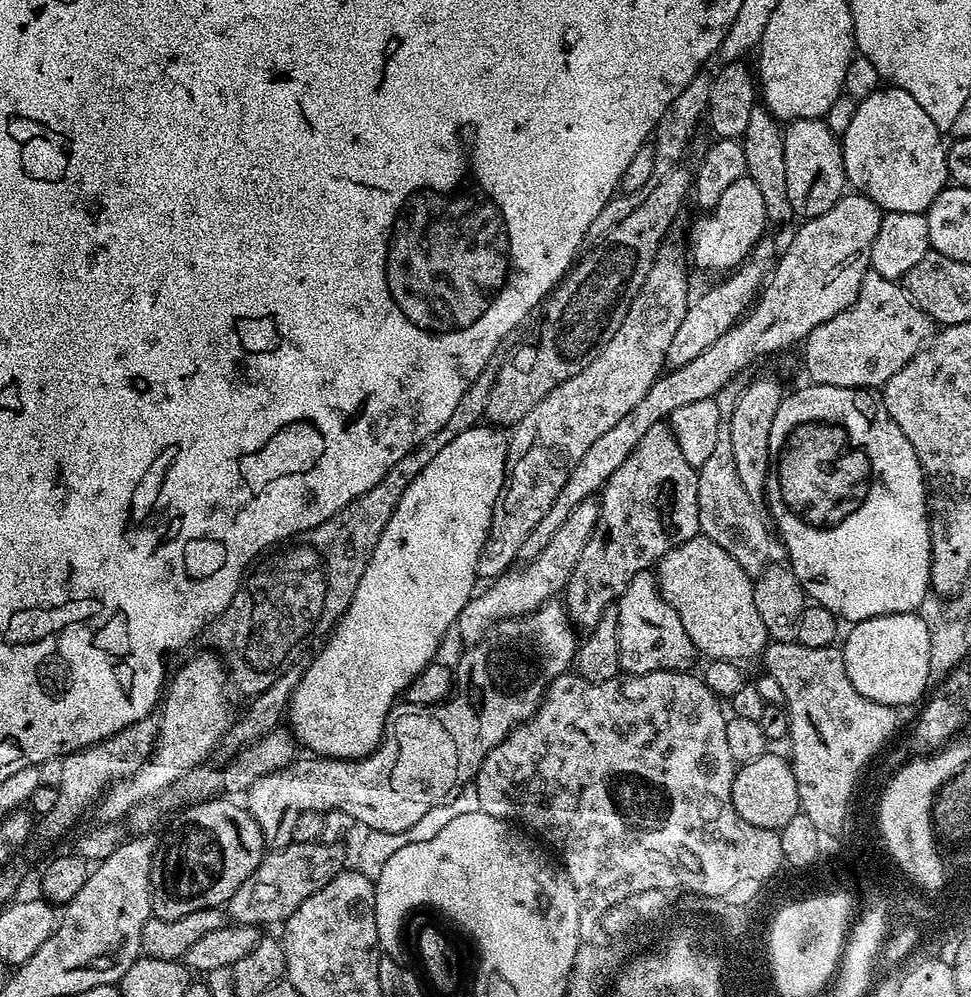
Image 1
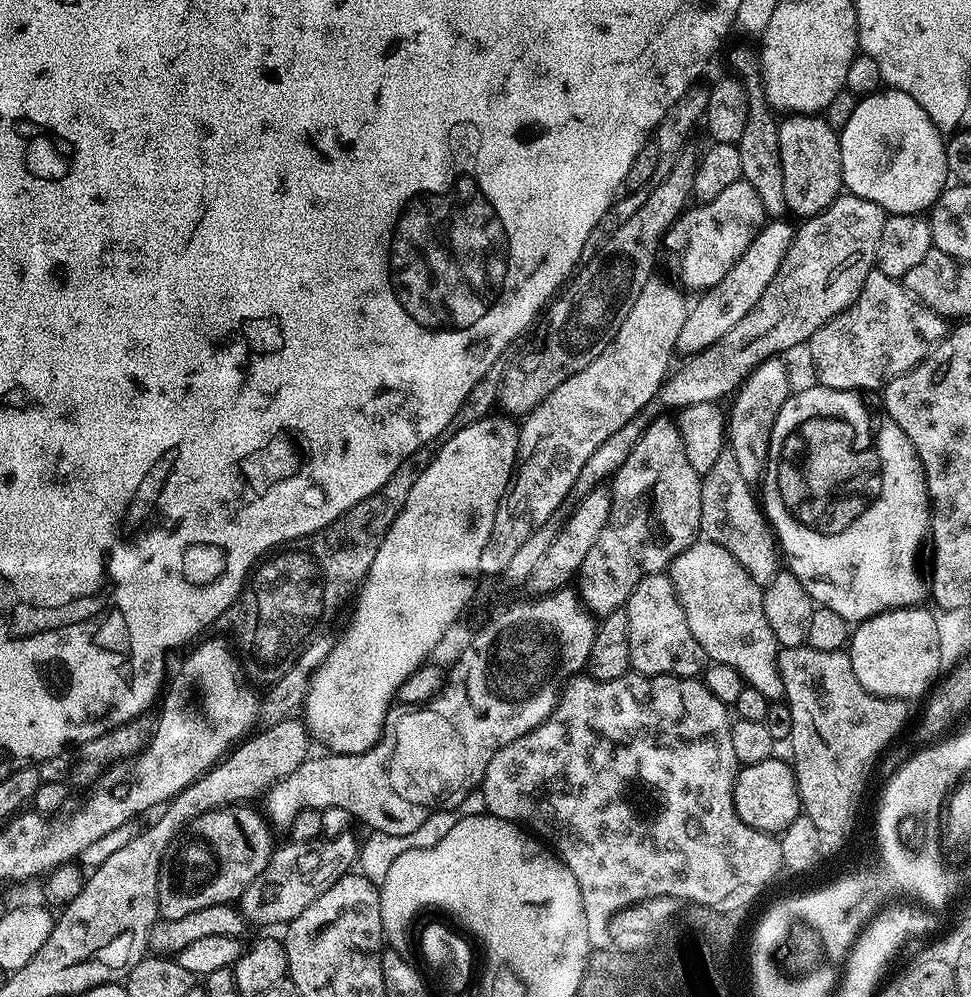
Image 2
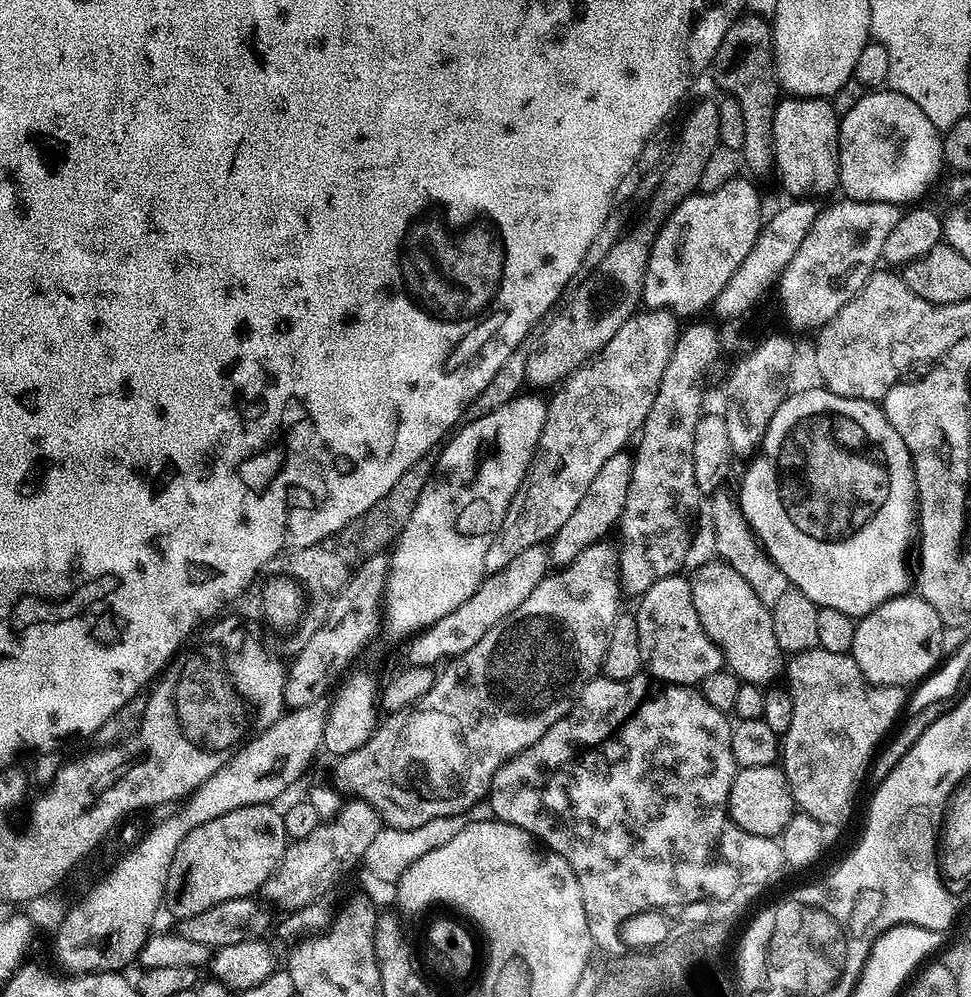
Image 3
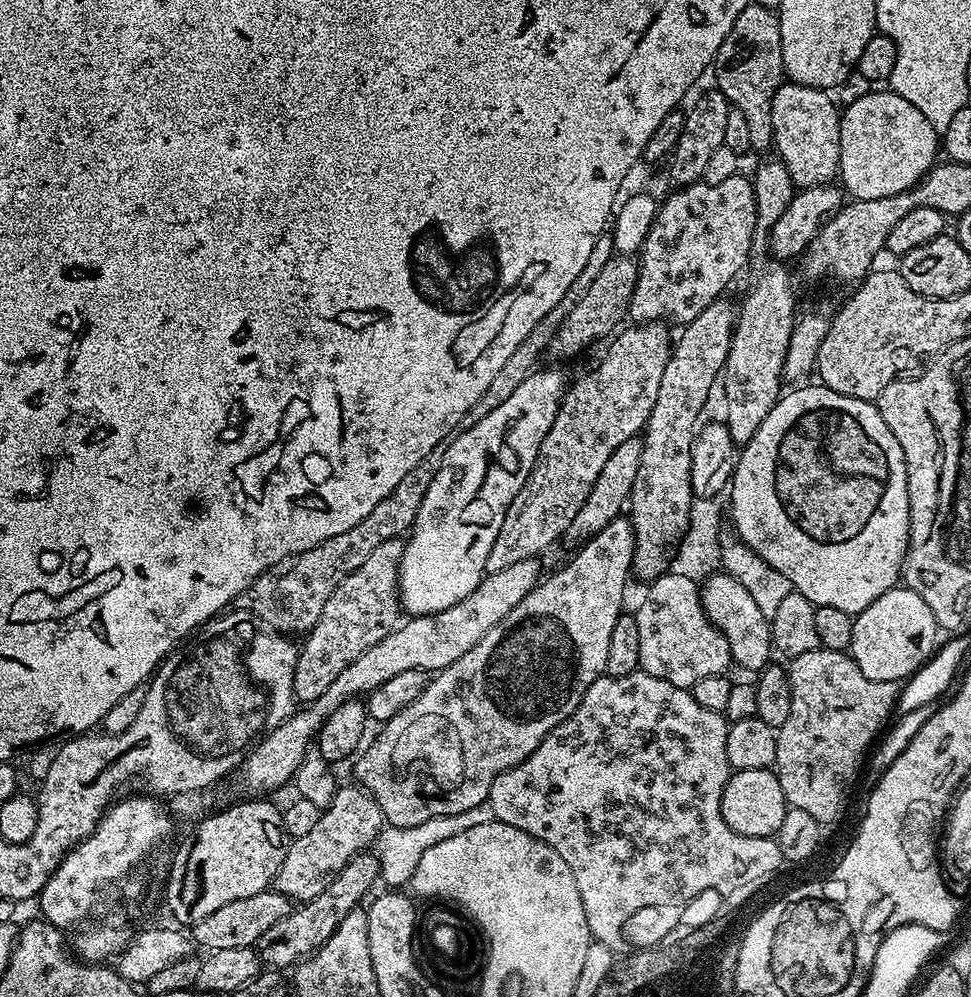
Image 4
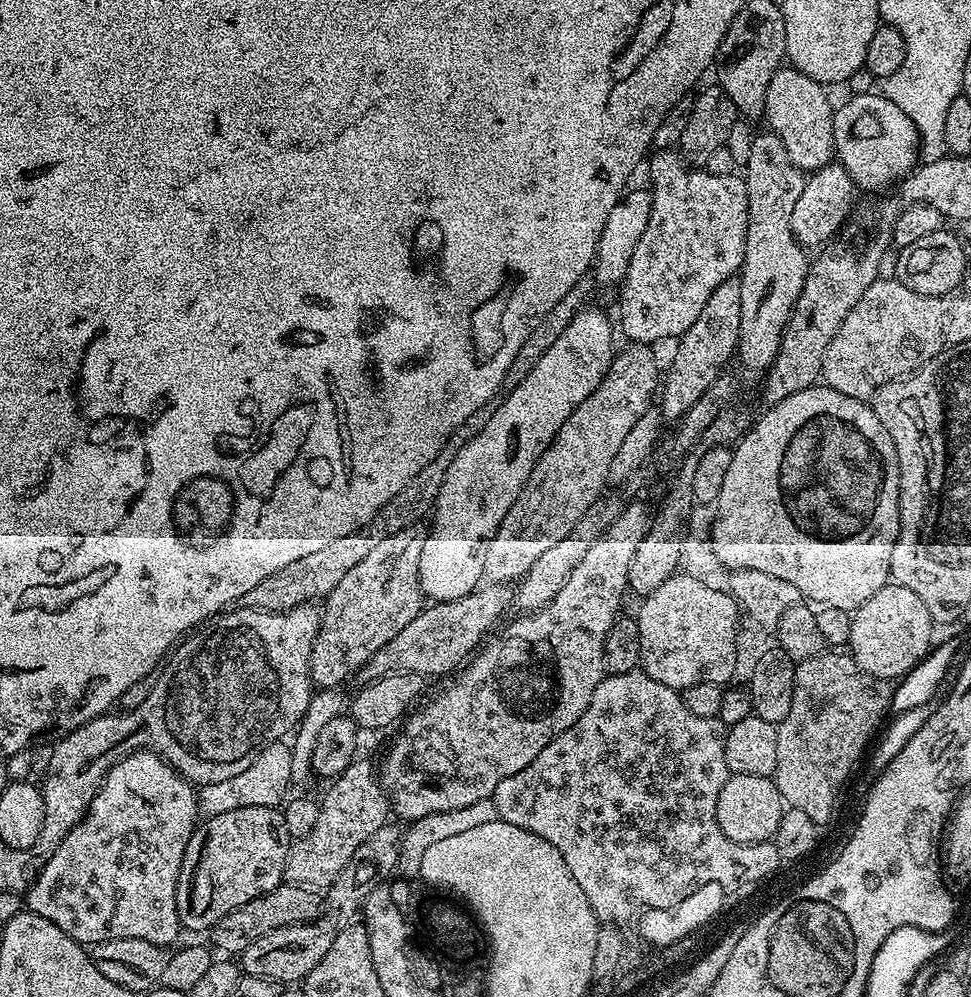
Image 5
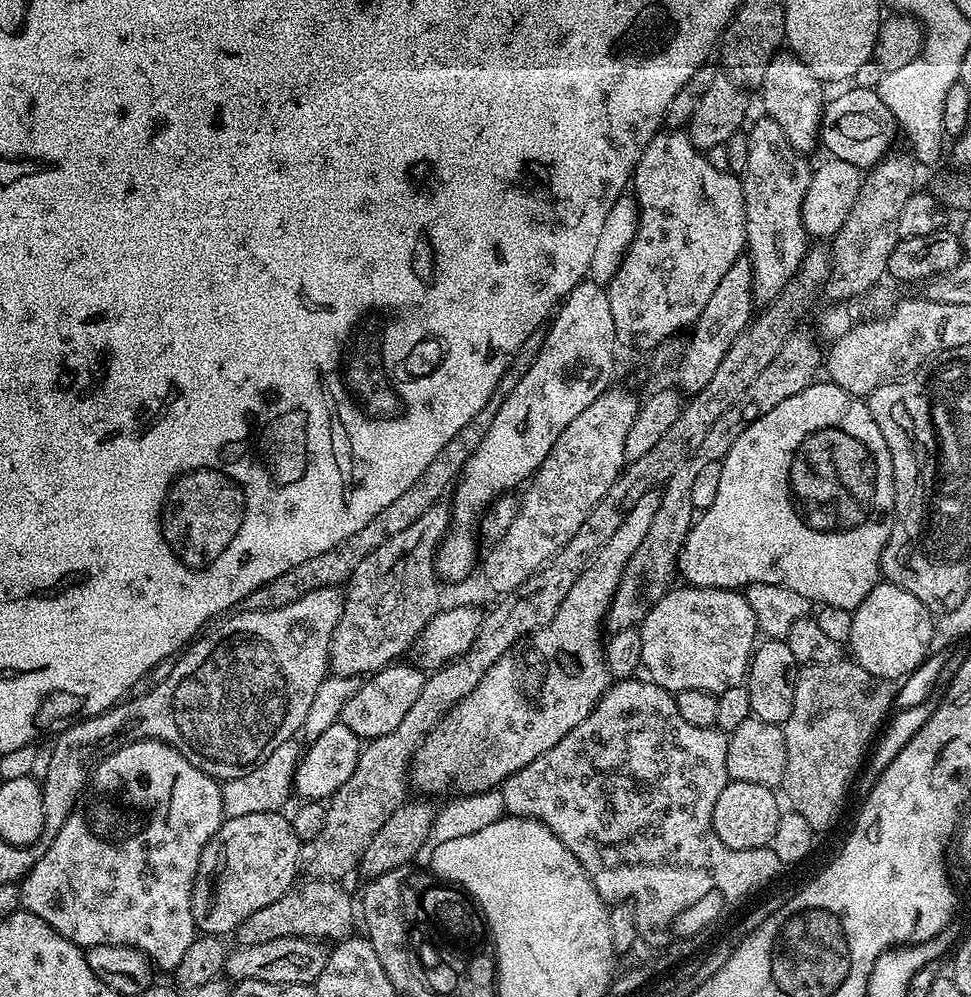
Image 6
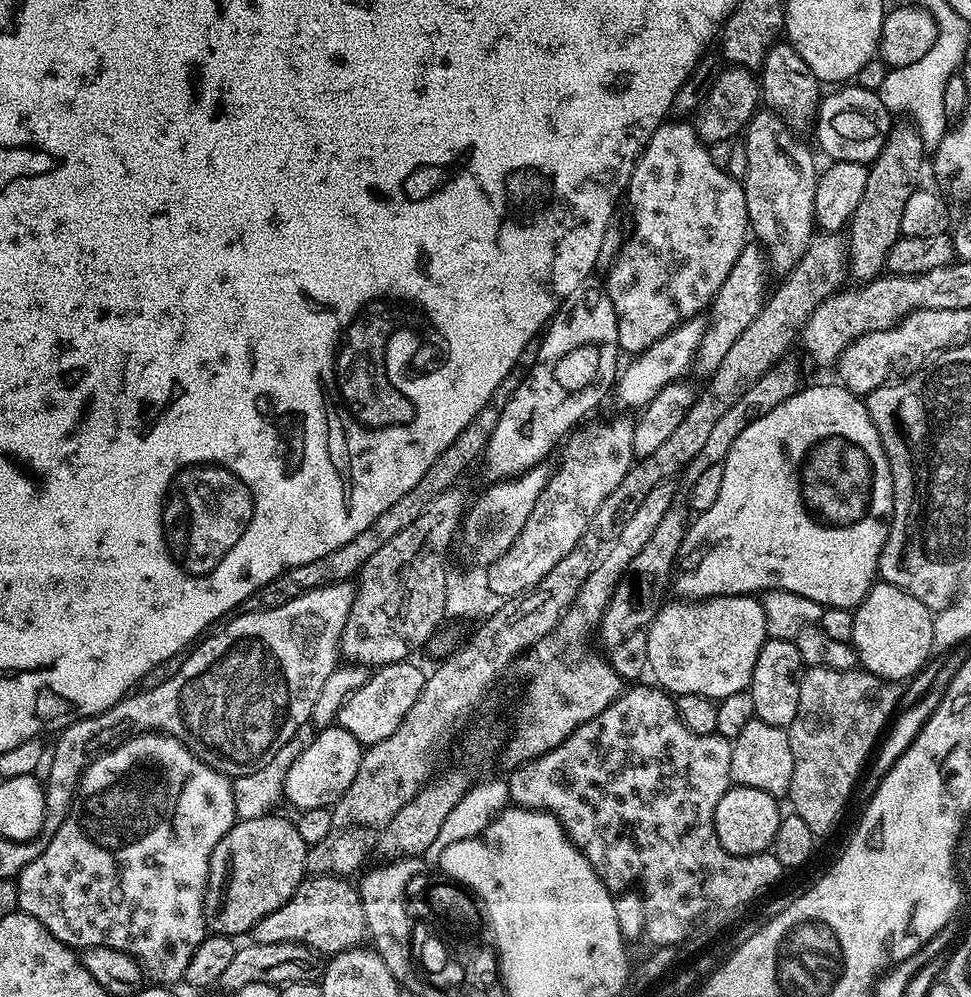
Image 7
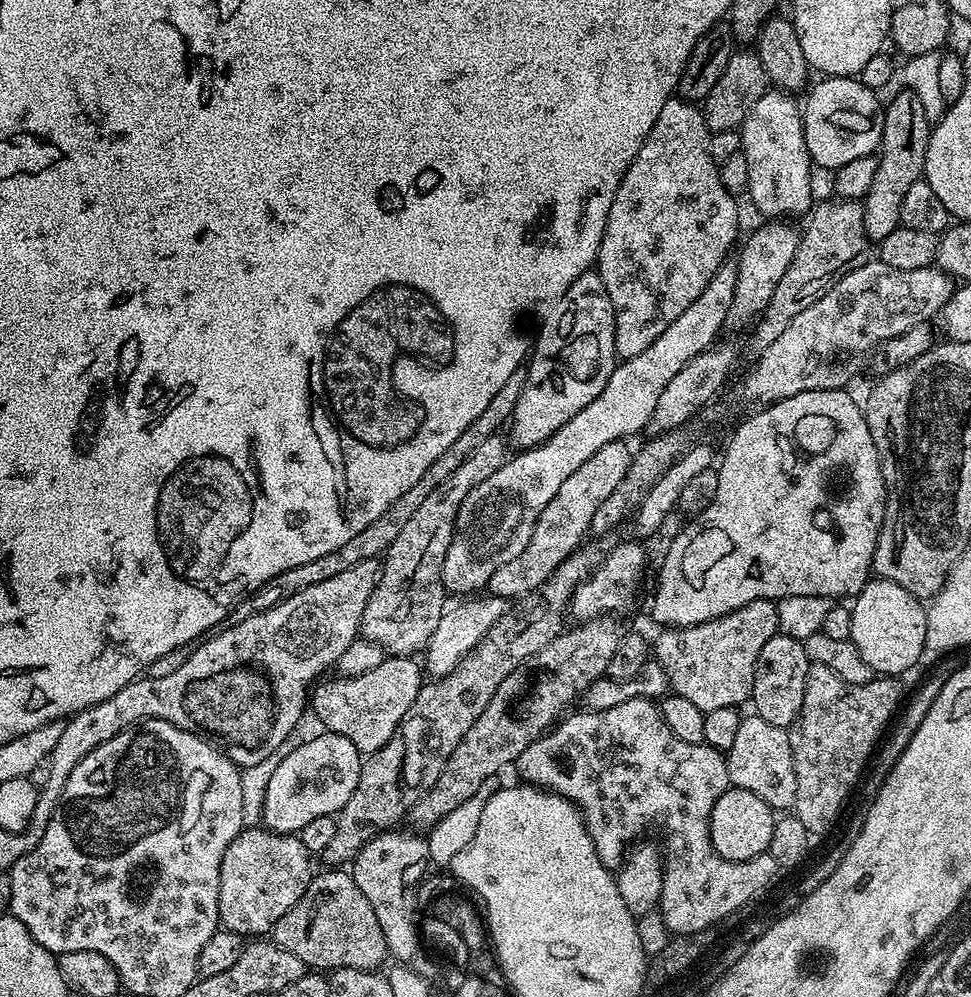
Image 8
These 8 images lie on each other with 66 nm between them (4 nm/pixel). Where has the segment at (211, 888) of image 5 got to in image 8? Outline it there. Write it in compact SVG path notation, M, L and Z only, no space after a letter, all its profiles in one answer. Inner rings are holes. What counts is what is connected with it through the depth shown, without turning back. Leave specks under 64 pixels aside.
M248 826L226 850L220 867L218 914L223 927L245 938L260 938L306 894L314 869L299 835Z

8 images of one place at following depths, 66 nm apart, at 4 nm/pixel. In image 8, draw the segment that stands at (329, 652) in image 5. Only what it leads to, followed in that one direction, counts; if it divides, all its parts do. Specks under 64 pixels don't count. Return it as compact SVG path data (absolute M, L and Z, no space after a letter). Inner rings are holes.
M497 434L486 438L434 494L414 510L414 518L402 526L398 538L389 546L382 557L380 575L376 581L376 589L370 594L370 602L366 602L366 610L362 614L360 636L372 644L377 644L385 653L393 656L411 657L412 652L423 653L427 649L434 629L438 626L438 618L446 611L444 596L446 589L442 578L442 566L456 534L456 519L462 502L466 502L466 494L474 490L494 470L502 470L502 466L510 459L510 444L503 435Z

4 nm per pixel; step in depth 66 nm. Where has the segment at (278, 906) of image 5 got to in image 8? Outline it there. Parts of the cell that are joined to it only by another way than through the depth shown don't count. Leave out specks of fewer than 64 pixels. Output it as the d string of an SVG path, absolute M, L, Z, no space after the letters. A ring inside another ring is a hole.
M328 871L332 872L313 875L306 894L272 927L271 943L290 950L290 954L302 958L312 970L353 968L370 972L379 969L389 954L374 906L370 906L366 894L358 890L351 871Z

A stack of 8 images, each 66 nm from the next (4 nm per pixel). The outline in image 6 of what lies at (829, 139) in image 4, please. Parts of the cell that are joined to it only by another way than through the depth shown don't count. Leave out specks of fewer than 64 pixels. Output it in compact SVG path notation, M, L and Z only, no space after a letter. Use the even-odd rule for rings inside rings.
M784 50L772 57L764 71L759 73L760 100L764 103L767 119L778 122L782 126L782 134L790 138L790 146L805 154L817 146L821 139L821 120L824 116L826 97L825 85L814 78L810 66L793 56L791 51Z

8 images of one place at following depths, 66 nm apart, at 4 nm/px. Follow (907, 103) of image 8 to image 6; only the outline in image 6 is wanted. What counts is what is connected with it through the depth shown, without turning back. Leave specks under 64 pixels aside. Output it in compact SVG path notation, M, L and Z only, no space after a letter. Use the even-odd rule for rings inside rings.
M896 150L875 164L864 176L862 186L858 190L858 199L854 202L850 214L846 214L846 222L842 222L842 230L836 232L830 244L832 272L826 281L826 296L828 292L829 301L847 302L863 297L868 294L863 292L870 291L880 279L885 279L890 254L894 254L894 246L900 241L898 218L902 215L902 209L906 207L907 200L918 190L916 171L918 171L918 165L911 151L897 152Z

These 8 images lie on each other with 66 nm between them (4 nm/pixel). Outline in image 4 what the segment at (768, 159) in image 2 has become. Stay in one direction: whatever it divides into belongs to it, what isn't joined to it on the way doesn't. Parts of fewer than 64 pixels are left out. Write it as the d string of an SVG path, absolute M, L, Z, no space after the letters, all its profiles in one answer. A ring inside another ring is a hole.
M749 2L746 10L734 18L734 26L730 26L730 34L726 34L726 42L722 42L716 55L714 72L715 68L715 87L727 98L729 105L736 108L742 118L746 118L752 152L758 154L767 148L769 151L773 147L774 138L774 94L786 80L779 15L771 8Z

